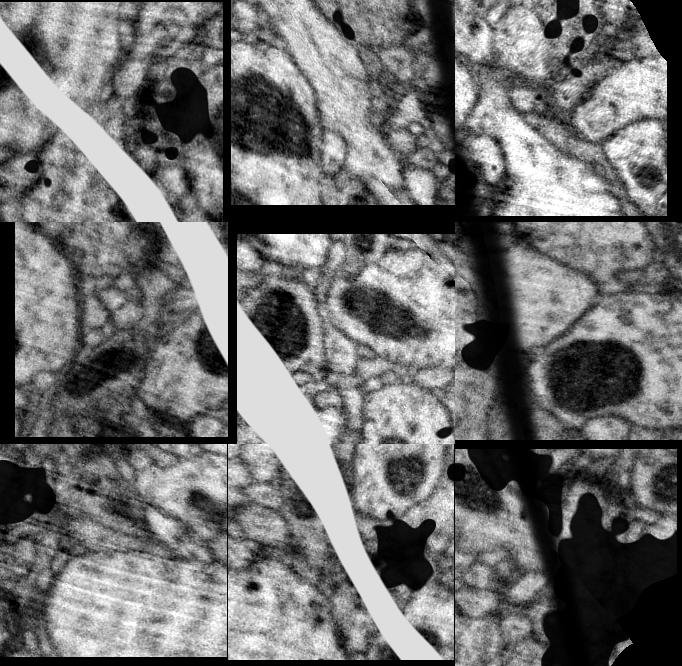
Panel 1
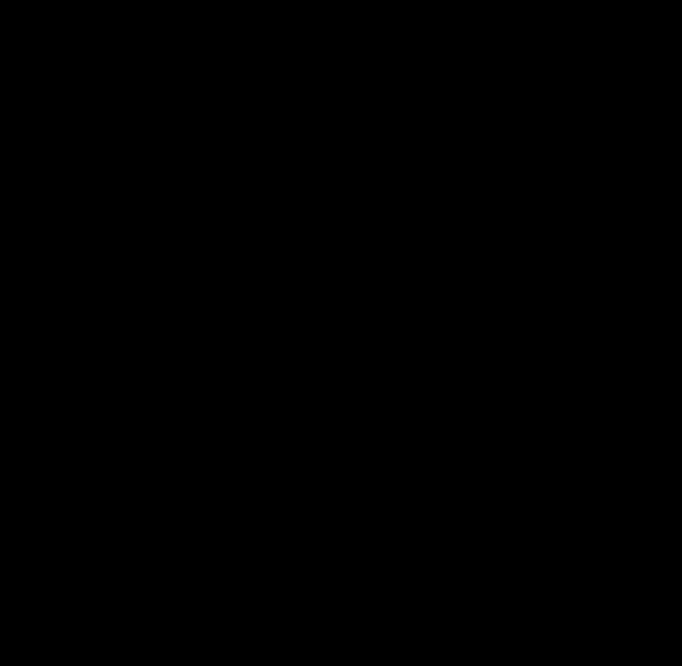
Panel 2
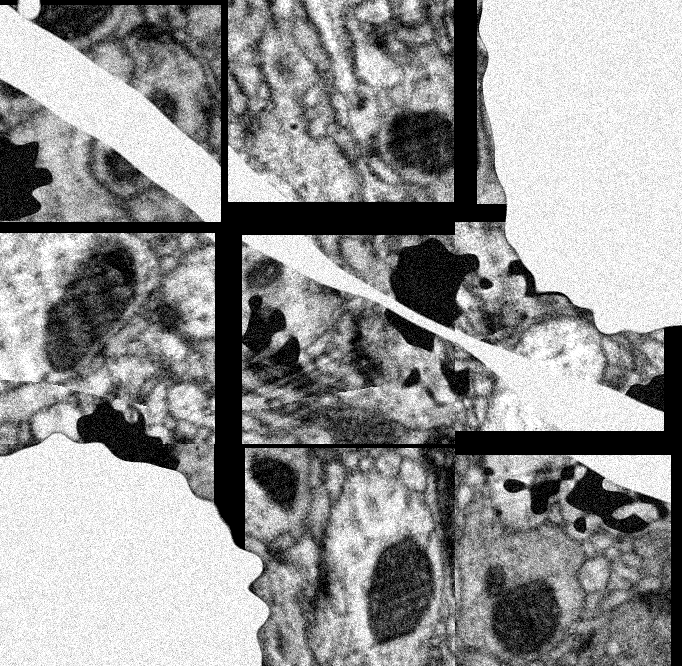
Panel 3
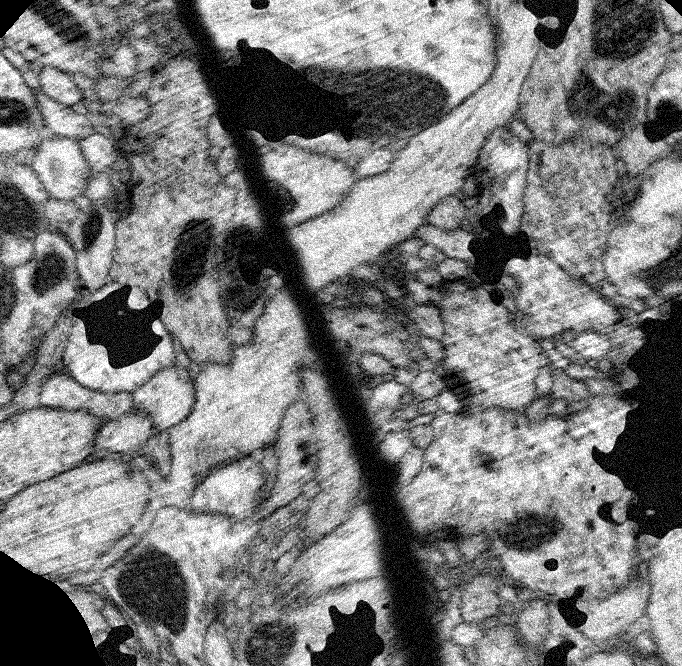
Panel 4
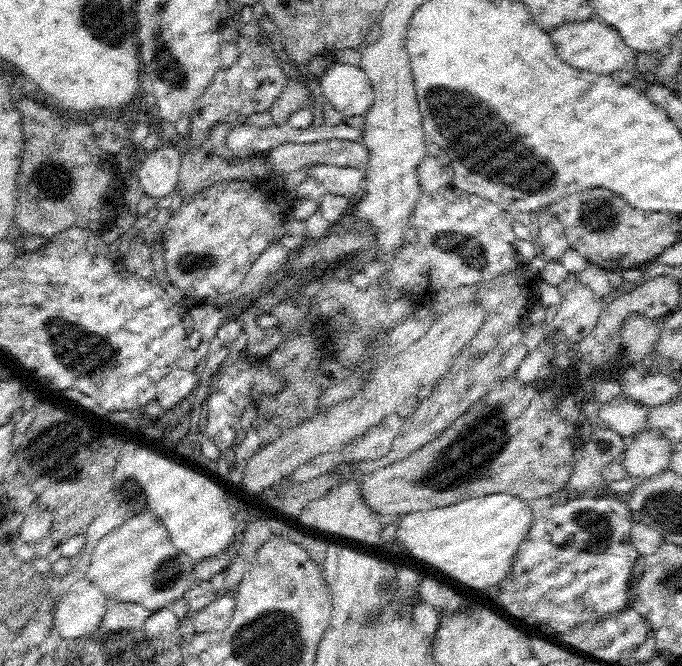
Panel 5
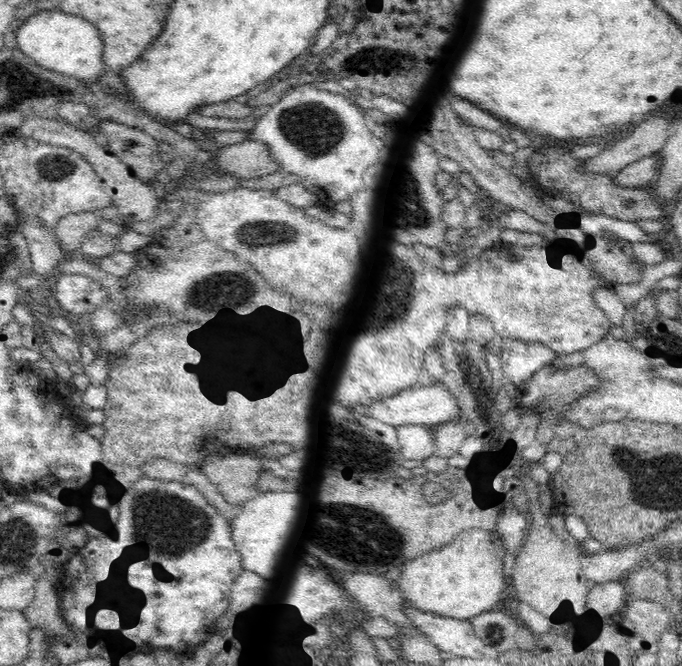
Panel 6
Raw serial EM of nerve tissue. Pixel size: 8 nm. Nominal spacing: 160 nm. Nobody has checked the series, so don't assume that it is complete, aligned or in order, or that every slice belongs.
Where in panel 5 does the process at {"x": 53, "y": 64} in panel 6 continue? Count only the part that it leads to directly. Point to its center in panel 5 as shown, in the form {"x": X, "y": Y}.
{"x": 593, "y": 47}

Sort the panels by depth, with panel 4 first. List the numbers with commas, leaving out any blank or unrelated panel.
4, 5, 3, 1, 6

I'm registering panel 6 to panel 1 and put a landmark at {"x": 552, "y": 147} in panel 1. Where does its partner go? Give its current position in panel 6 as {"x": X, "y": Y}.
{"x": 332, "y": 617}

